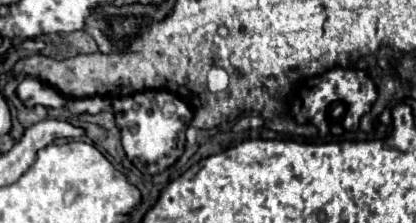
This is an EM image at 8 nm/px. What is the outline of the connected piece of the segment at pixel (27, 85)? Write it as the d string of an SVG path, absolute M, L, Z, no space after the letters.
M26 77L17 88L19 98L23 100L25 106L49 106L49 108L61 108L65 106L65 96L61 96L61 92L57 92L53 86L40 82L38 79Z

